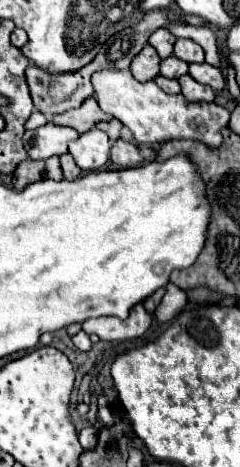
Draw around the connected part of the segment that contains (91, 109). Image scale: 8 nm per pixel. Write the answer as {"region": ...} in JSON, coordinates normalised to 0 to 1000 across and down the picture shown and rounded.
{"region":[[[363,210],[363,218],[346,218],[346,227],[221,248],[221,261],[229,261],[229,266],[296,270],[296,274],[313,274],[329,287],[379,278],[404,261],[446,261],[446,257],[463,257],[463,248],[438,244],[438,240],[413,231],[413,223],[396,218],[396,210]]]}

